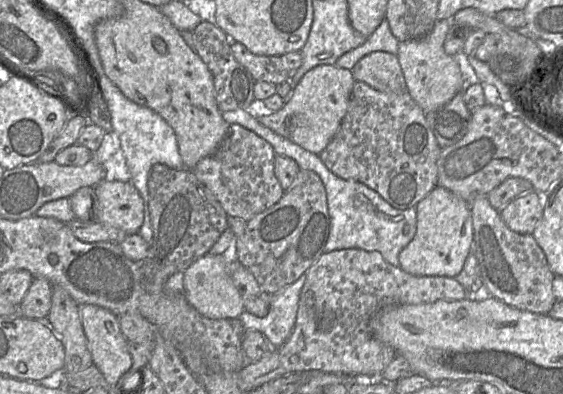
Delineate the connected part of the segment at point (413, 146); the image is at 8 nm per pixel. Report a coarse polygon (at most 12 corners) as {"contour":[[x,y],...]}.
{"contour":[[355,81],[319,157],[394,208],[438,185],[441,147],[408,91]]}

